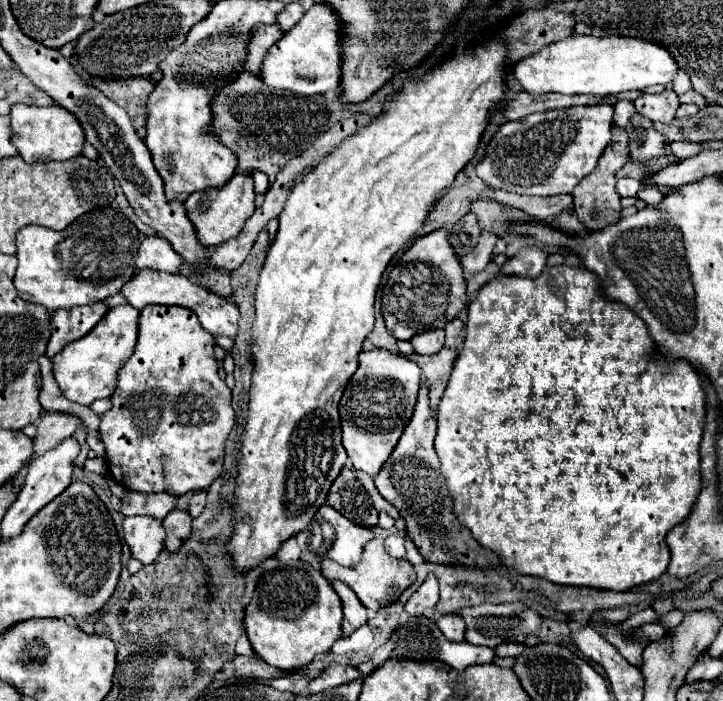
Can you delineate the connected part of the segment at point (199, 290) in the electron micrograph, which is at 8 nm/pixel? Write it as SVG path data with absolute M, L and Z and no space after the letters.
M142 270L138 274L132 276L132 280L128 284L124 284L124 288L120 290L126 300L136 308L136 310L142 310L146 304L176 304L176 306L184 306L184 308L190 308L200 324L204 326L204 330L208 330L212 336L218 336L218 334L224 334L224 336L230 336L234 338L236 336L236 328L238 328L238 308L234 302L230 302L228 298L188 280L186 276L180 276L180 274L164 274L164 272L154 272L154 270Z

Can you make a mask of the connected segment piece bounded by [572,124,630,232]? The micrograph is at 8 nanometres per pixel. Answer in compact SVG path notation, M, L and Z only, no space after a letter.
M612 126L612 140L608 144L608 148L602 152L598 166L592 170L592 174L588 174L584 180L580 180L580 184L574 188L572 196L574 196L574 212L578 214L580 222L590 230L590 232L598 232L600 228L606 228L610 224L616 224L620 220L620 194L616 192L616 170L620 170L626 162L628 162L628 136L624 132L624 128L620 126Z

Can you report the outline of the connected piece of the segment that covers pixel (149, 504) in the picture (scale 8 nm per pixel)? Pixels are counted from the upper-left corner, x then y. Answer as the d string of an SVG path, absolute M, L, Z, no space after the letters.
M124 488L124 496L120 500L120 512L124 516L154 516L156 520L162 520L170 510L174 510L176 498L160 492L160 494L142 494L130 488Z

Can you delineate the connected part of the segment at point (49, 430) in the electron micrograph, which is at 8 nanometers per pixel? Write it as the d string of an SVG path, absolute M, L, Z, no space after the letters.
M48 412L38 420L38 434L34 436L34 456L56 448L64 438L72 436L80 426L80 418L68 412Z

